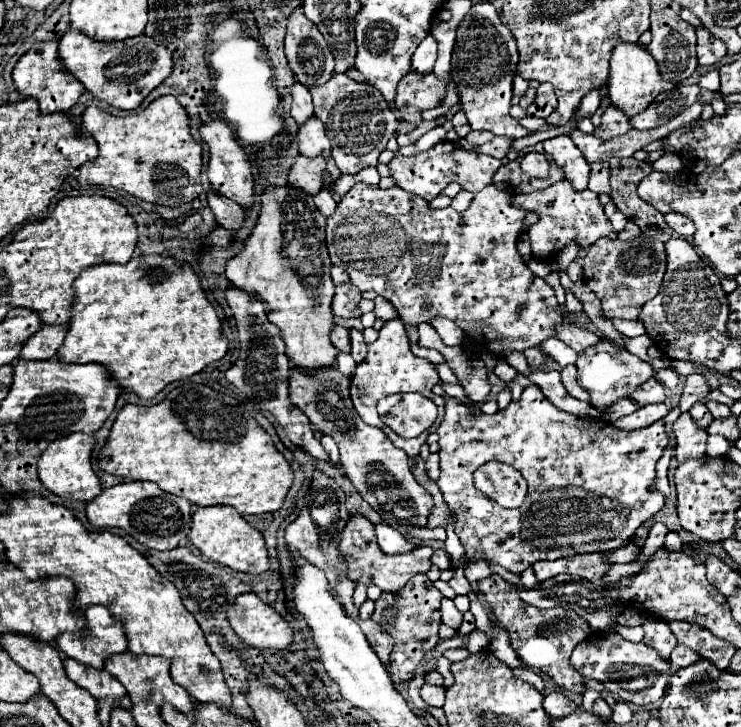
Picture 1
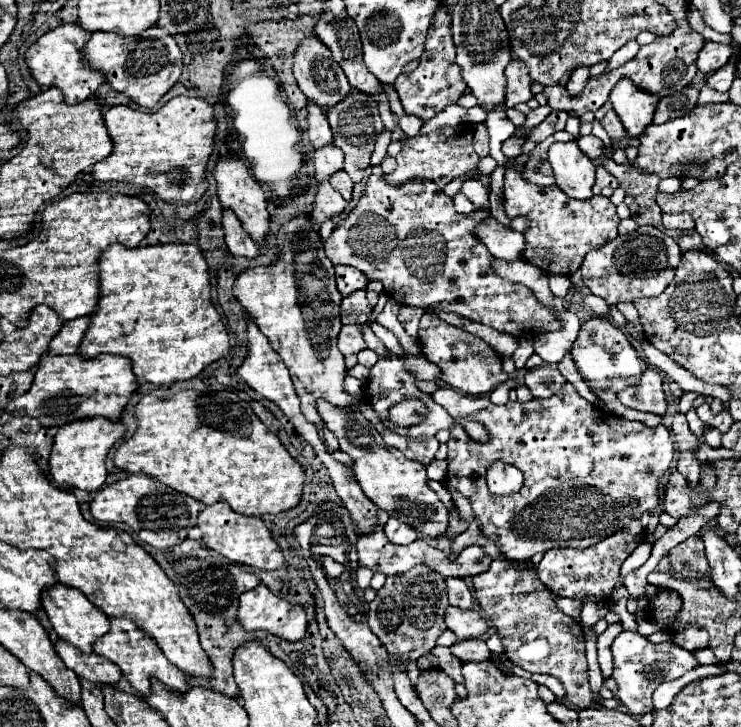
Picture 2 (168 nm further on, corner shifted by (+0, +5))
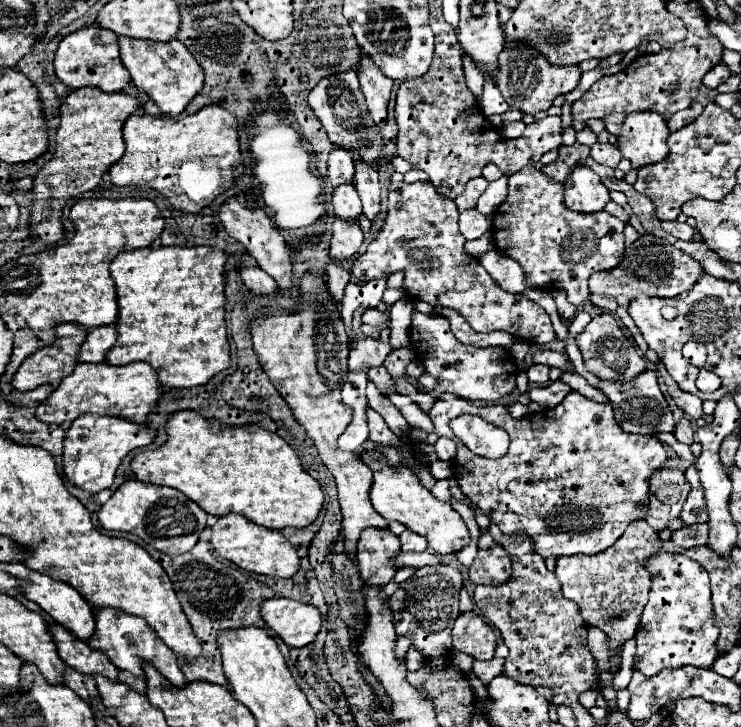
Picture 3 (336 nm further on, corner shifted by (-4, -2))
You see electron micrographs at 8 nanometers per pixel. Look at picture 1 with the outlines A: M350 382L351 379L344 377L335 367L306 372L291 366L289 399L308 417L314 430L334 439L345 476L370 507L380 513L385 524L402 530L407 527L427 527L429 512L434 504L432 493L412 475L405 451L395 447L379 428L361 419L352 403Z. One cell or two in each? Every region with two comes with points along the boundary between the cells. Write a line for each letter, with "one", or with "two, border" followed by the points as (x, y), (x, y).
A: one

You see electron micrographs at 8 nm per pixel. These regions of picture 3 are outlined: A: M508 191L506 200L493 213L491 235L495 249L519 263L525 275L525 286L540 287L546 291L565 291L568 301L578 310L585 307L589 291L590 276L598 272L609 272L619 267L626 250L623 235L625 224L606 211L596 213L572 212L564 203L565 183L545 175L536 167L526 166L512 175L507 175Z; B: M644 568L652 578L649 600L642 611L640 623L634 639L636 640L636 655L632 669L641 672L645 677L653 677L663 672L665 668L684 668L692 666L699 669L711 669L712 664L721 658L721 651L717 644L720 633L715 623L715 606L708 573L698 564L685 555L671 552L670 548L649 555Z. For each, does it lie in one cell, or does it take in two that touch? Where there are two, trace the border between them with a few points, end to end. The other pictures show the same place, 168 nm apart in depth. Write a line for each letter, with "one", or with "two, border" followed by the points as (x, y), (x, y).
A: one
B: one

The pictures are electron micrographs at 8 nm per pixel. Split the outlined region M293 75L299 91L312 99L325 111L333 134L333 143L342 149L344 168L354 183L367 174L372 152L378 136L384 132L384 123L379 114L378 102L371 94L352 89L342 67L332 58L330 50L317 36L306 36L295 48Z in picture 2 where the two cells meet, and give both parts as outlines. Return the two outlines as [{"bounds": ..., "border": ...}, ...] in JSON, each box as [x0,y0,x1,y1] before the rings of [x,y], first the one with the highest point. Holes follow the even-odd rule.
[{"bounds":[292,36,353,110],"border":[[[306,36],[301,40],[298,47],[295,48],[293,56],[292,70],[299,91],[305,95],[305,98],[316,102],[321,109],[325,110],[335,106],[341,98],[344,98],[344,95],[353,90],[342,71],[342,67],[332,58],[330,50],[317,36]]]},{"bounds":[325,89,384,183],"border":[[[353,89],[349,94],[344,95],[335,106],[325,109],[326,119],[333,134],[333,143],[342,149],[344,155],[344,168],[347,176],[354,183],[360,182],[367,174],[367,167],[370,165],[372,152],[378,136],[384,132],[384,123],[379,114],[378,102],[371,94]]]}]

